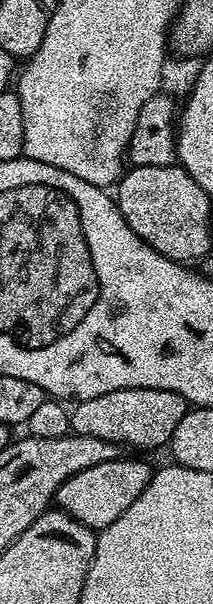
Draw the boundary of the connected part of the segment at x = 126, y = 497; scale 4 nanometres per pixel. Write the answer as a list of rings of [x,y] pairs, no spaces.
[[[120,455],[109,463],[97,463],[97,467],[85,467],[85,471],[77,471],[55,493],[54,504],[73,519],[77,519],[83,526],[92,531],[109,527],[121,511],[126,511],[133,499],[145,491],[151,482],[152,466],[143,461],[133,461],[127,455]]]

